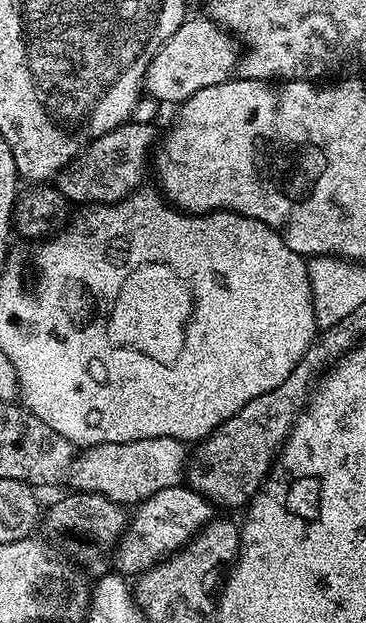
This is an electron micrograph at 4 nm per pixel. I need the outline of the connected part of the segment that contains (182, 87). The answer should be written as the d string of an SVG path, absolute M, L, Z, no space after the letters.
M209 17L184 18L183 24L165 41L165 45L153 57L143 79L146 94L163 103L184 103L197 89L209 89L209 85L221 85L236 74L241 58L241 47L236 36L224 31Z

